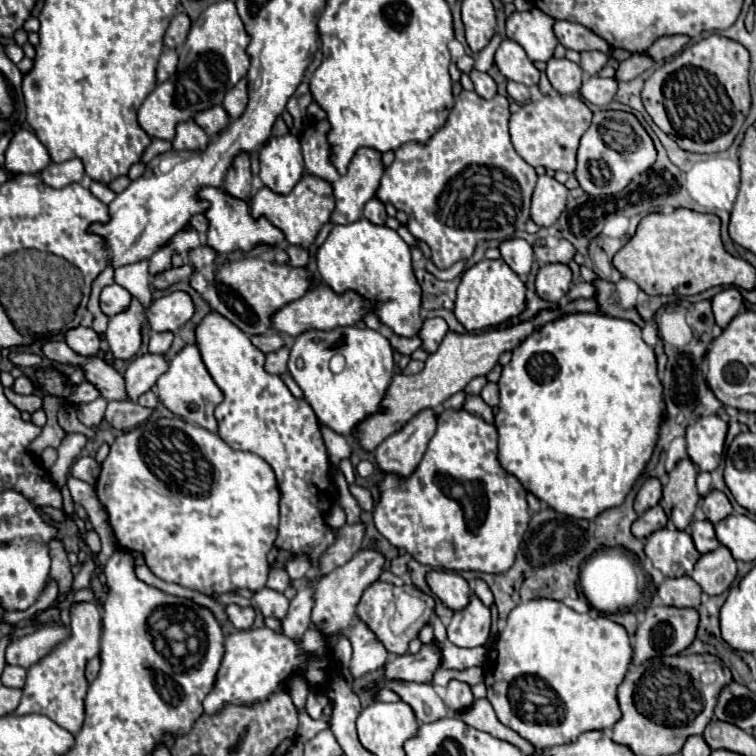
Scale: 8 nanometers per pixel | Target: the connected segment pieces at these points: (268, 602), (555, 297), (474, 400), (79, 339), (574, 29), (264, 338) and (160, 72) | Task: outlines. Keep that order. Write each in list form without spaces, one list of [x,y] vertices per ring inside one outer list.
[[[259,589],[253,595],[253,603],[263,611],[265,617],[273,619],[285,619],[289,609],[289,599],[283,593],[277,593],[273,589]]]
[[[543,265],[535,279],[535,291],[549,303],[559,303],[567,295],[571,285],[571,269],[567,265]]]
[[[477,395],[467,397],[467,401],[465,401],[465,409],[467,409],[469,413],[473,413],[475,417],[487,421],[487,423],[493,423],[493,409],[491,409],[481,397],[477,397]]]
[[[85,325],[69,329],[65,333],[65,343],[75,353],[81,351],[81,355],[87,355],[87,357],[93,357],[93,355],[99,353],[99,337],[91,327],[85,327]]]
[[[557,21],[555,23],[555,35],[559,39],[559,43],[567,49],[575,49],[575,51],[603,51],[607,53],[611,49],[611,45],[595,35],[591,29],[579,25],[579,23],[571,23],[571,21]]]
[[[267,333],[267,335],[257,335],[257,337],[251,337],[251,343],[261,349],[263,353],[271,353],[271,351],[277,351],[281,347],[285,347],[285,341],[279,333]]]
[[[165,47],[157,65],[157,81],[163,83],[165,79],[169,79],[175,73],[175,67],[177,67],[177,51]]]

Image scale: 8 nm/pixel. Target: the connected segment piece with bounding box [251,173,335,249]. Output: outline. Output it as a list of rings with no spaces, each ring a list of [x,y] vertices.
[[[305,173],[299,179],[299,183],[293,187],[289,195],[279,195],[279,193],[273,193],[269,187],[261,187],[251,197],[253,215],[265,215],[275,227],[281,227],[287,243],[299,245],[305,249],[309,249],[315,243],[319,229],[329,221],[333,209],[335,209],[335,197],[333,197],[331,183],[309,173]]]

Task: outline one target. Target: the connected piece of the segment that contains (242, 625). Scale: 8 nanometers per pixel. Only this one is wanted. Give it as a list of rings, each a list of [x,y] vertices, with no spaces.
[[[227,605],[229,621],[237,629],[249,629],[255,621],[255,609],[253,607],[239,607],[239,605]]]

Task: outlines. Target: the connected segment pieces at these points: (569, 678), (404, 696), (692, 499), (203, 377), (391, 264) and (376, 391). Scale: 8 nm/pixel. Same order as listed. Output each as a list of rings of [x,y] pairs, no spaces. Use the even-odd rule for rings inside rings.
[[[531,599],[509,613],[507,627],[499,633],[497,643],[489,651],[485,663],[487,699],[491,701],[497,719],[529,739],[537,749],[575,743],[581,733],[611,729],[621,717],[617,687],[629,669],[631,655],[633,649],[623,625],[603,615],[577,613],[555,599]]]
[[[387,681],[385,683],[391,691],[395,691],[401,701],[409,703],[421,723],[431,723],[433,719],[443,719],[449,715],[441,697],[433,691],[431,685],[425,683],[409,683],[409,681]]]
[[[689,457],[681,459],[675,469],[669,473],[669,483],[663,487],[663,507],[669,519],[677,529],[687,529],[693,521],[693,513],[699,501],[699,493],[695,487],[697,467]]]
[[[185,345],[171,361],[169,361],[169,369],[159,377],[157,381],[157,395],[159,399],[165,403],[165,407],[169,411],[173,411],[175,415],[179,415],[181,419],[185,419],[187,423],[195,423],[211,433],[217,433],[217,419],[213,415],[213,409],[221,403],[223,393],[221,389],[215,385],[213,377],[209,375],[201,353],[195,345]]]
[[[361,217],[349,225],[333,225],[329,237],[315,253],[315,265],[323,283],[337,293],[353,289],[377,303],[377,315],[383,325],[401,337],[415,337],[421,329],[421,287],[413,275],[411,249],[397,231],[387,225],[375,225]]]
[[[337,327],[333,331],[311,329],[295,339],[289,357],[289,371],[303,389],[317,419],[339,435],[351,435],[353,427],[365,419],[365,415],[381,411],[381,395],[385,395],[391,377],[395,375],[393,347],[379,331],[367,327]],[[333,353],[343,353],[347,359],[347,365],[339,375],[329,369]],[[299,361],[301,367],[297,365]]]

